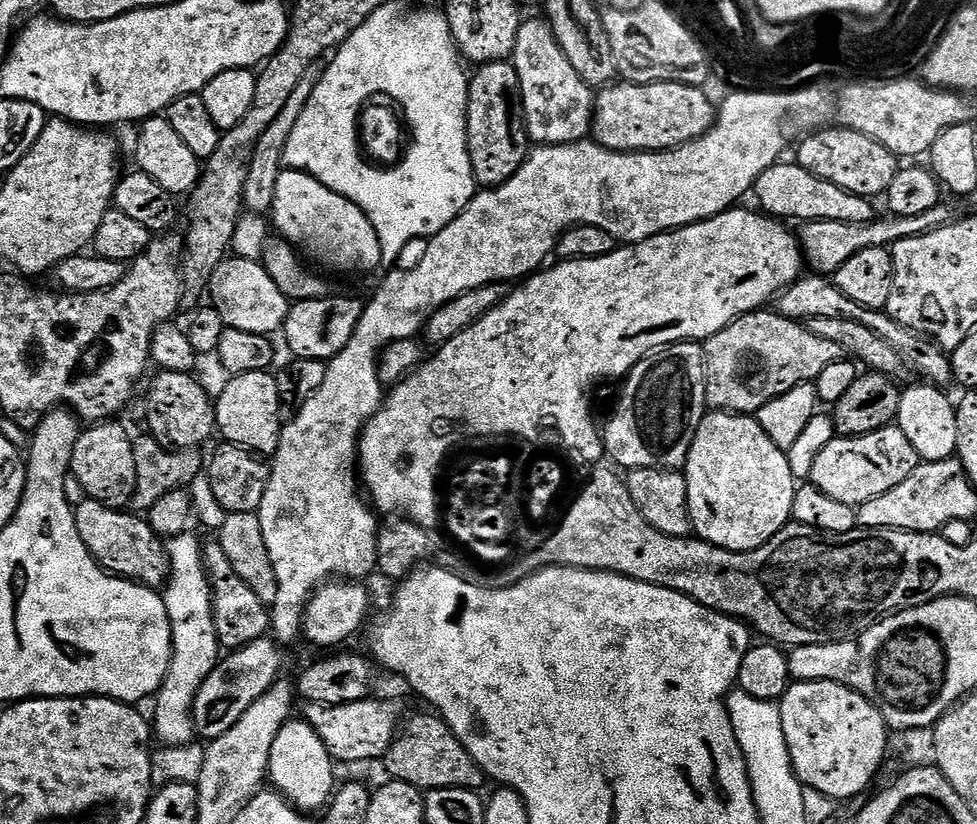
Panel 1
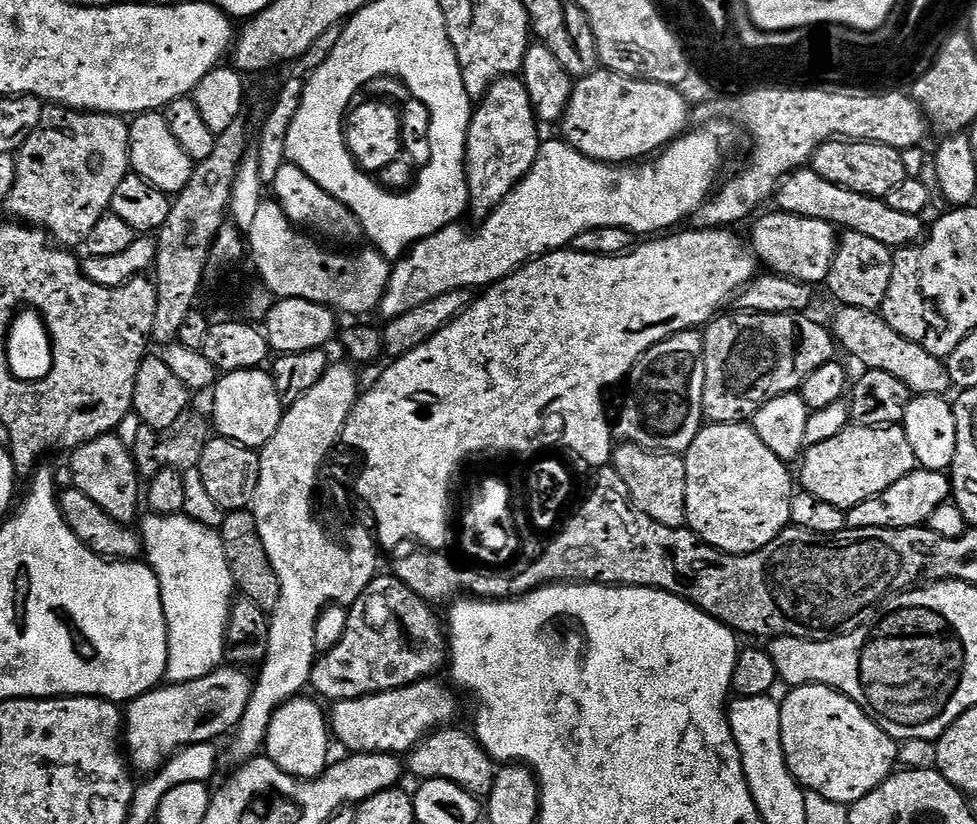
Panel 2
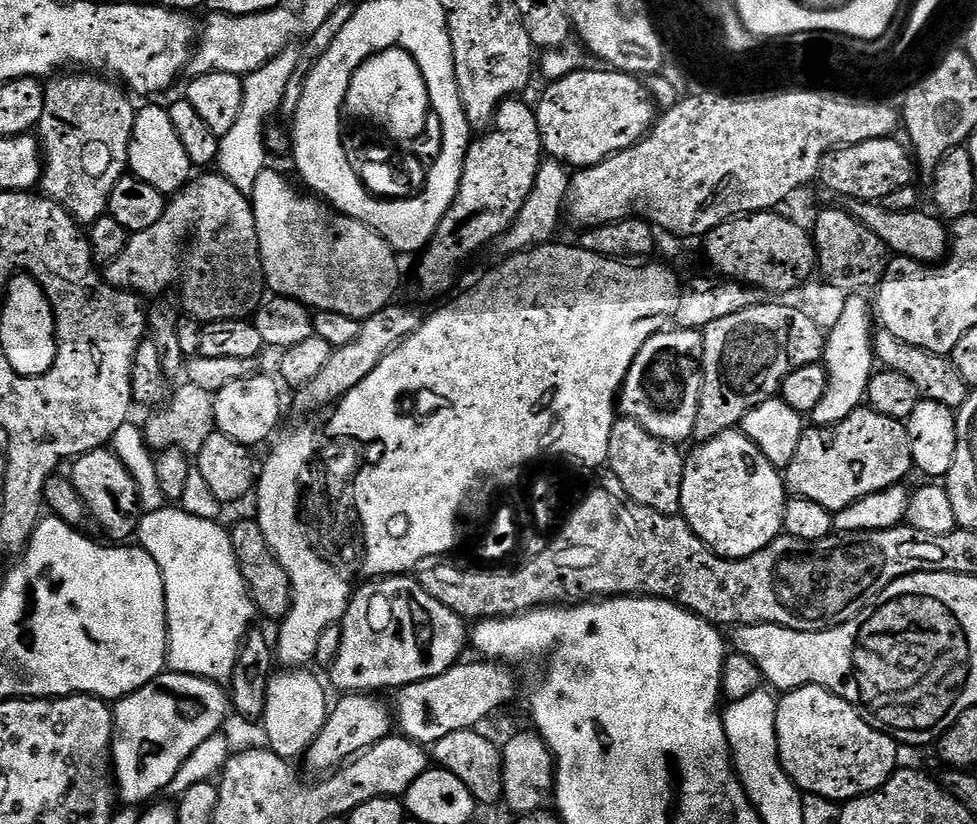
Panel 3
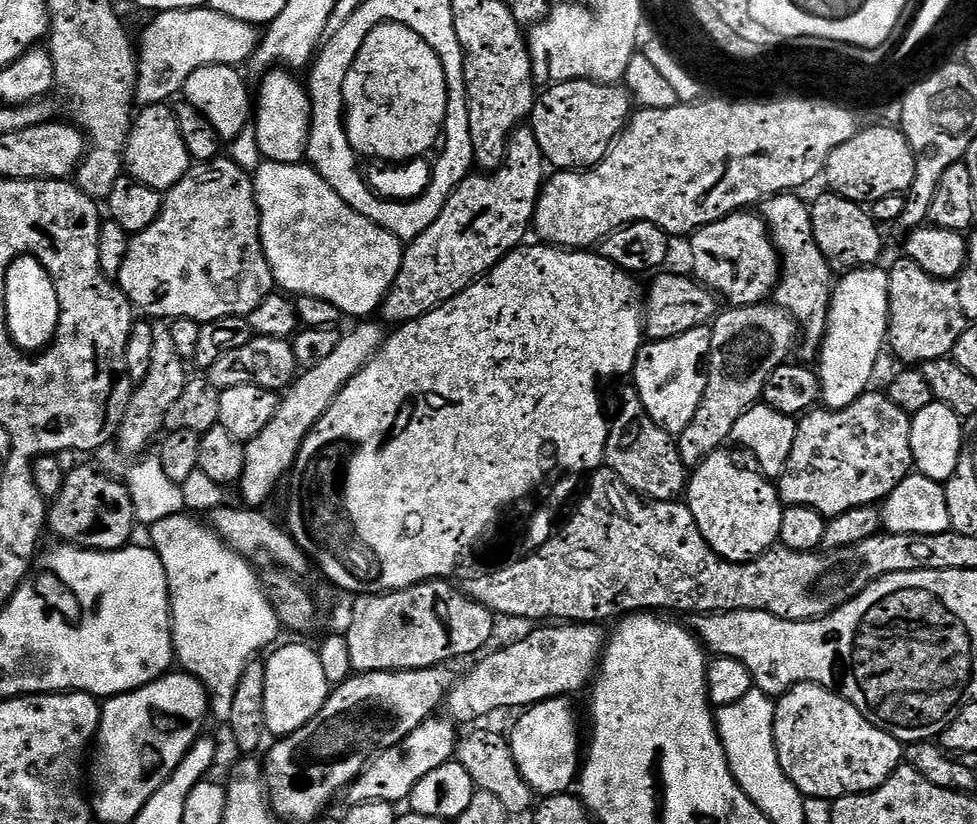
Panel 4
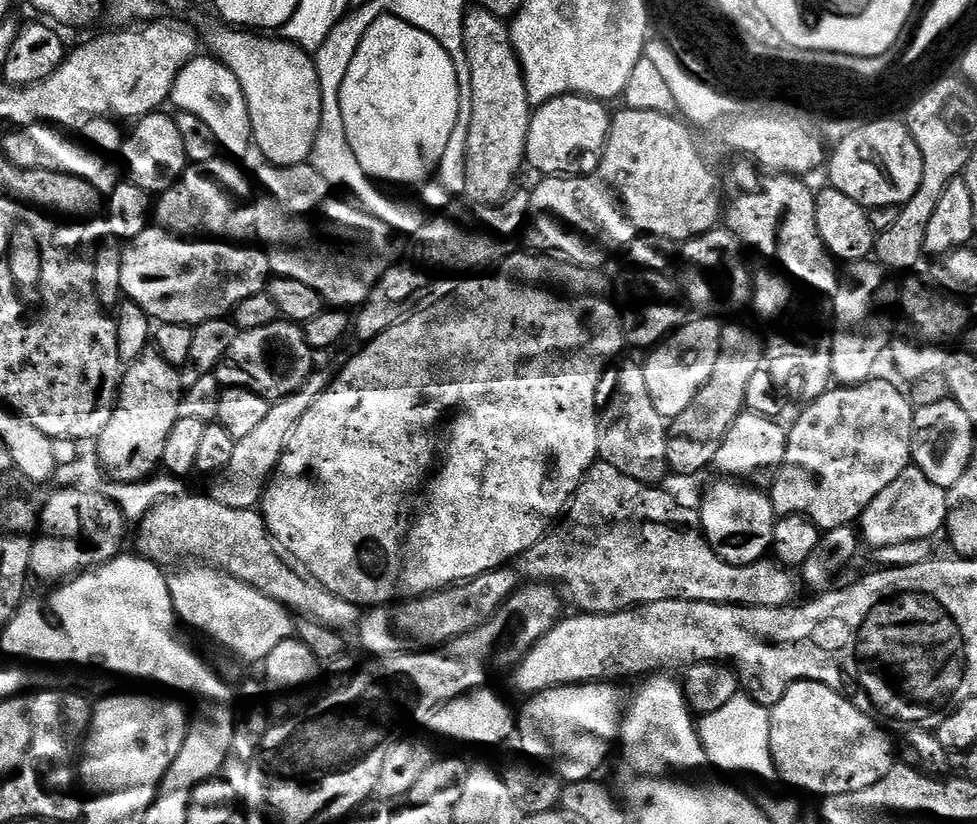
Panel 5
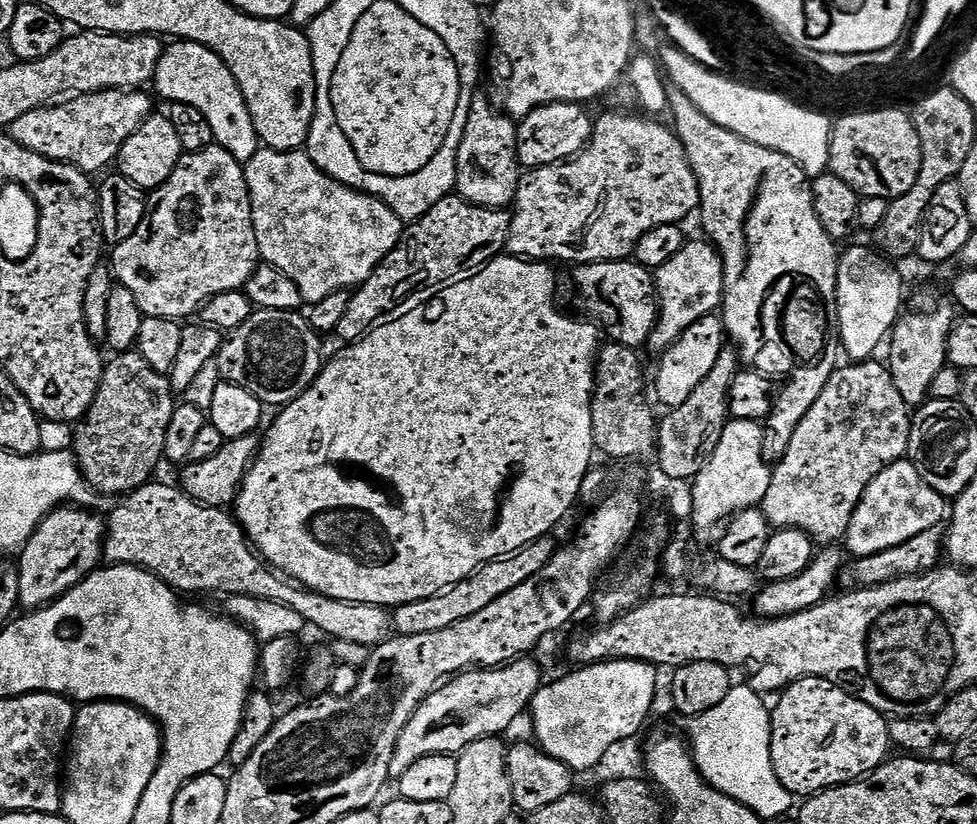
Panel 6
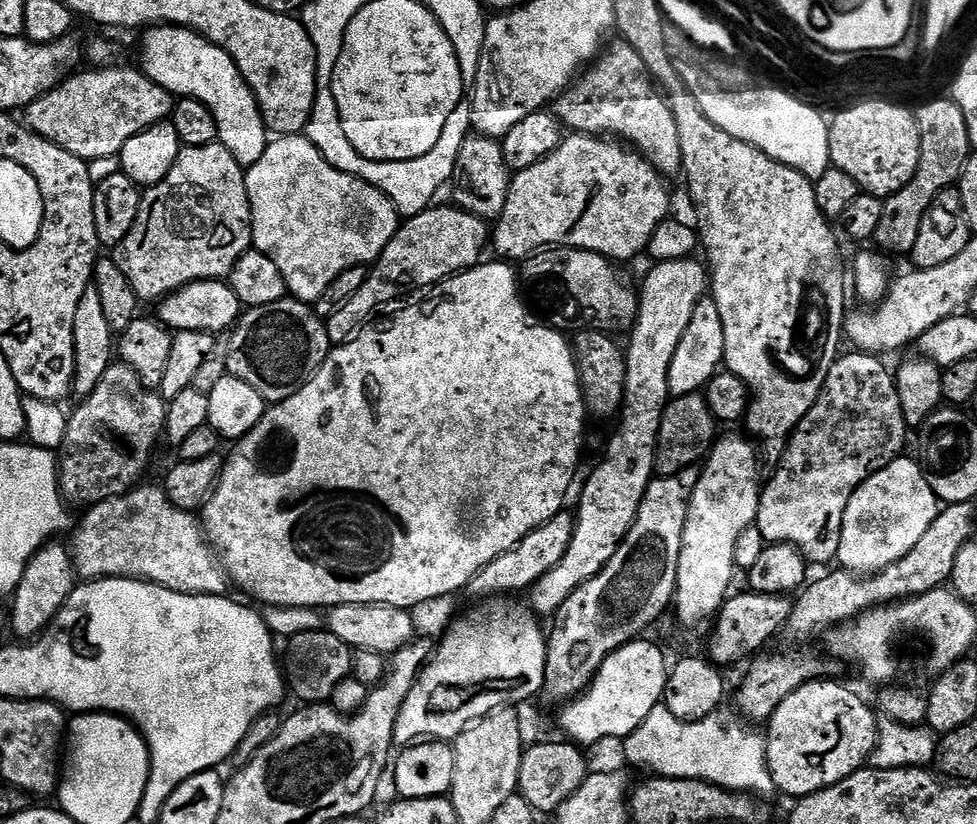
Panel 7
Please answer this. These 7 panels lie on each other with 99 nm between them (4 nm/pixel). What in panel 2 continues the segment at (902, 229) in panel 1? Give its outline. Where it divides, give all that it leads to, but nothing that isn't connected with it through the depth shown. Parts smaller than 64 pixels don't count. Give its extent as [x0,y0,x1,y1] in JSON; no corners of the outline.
[750,210,838,285]

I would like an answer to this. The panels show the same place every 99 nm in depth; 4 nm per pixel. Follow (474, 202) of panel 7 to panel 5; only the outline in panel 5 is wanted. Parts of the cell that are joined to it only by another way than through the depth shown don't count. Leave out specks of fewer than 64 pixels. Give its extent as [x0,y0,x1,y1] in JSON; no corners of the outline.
[464,7,534,202]

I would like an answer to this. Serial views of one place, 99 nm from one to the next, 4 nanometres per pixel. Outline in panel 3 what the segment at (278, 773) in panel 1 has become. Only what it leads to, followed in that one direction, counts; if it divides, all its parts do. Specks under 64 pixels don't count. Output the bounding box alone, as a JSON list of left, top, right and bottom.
[262,669,330,760]

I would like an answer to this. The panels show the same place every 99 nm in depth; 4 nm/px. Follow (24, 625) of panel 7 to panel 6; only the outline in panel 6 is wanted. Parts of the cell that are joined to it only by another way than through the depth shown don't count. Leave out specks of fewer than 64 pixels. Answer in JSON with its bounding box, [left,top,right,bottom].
[18,506,106,610]

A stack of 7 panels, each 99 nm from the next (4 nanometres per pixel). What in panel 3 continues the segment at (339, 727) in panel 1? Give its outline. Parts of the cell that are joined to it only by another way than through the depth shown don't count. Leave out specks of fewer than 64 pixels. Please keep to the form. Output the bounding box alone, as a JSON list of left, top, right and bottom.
[394,662,516,746]

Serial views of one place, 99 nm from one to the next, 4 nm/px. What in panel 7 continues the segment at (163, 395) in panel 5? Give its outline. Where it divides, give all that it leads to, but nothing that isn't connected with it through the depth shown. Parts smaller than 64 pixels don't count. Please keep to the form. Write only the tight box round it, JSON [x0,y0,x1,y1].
[58,362,167,506]

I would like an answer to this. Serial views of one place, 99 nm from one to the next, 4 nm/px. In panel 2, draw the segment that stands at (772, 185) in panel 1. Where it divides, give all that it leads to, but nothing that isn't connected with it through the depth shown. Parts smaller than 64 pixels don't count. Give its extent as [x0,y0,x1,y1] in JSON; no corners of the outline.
[774,166,926,250]

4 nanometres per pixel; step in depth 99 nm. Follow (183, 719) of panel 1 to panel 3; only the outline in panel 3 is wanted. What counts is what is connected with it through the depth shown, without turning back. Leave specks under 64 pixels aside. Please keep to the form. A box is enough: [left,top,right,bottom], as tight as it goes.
[136,506,258,684]

